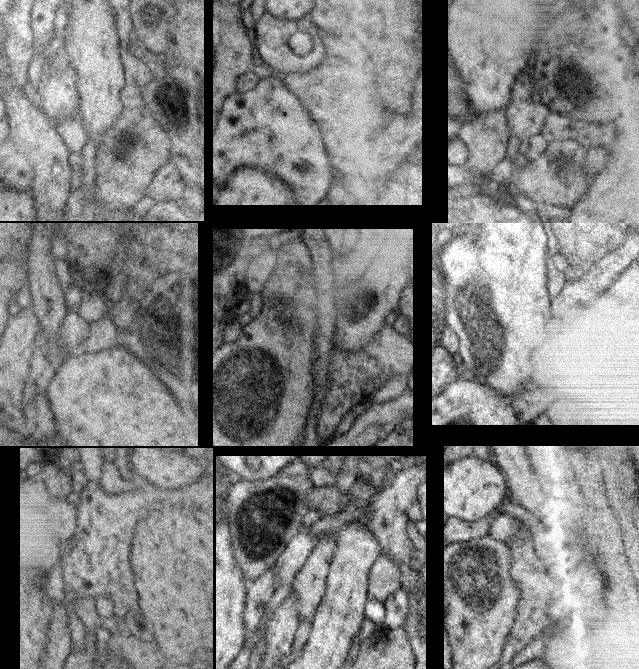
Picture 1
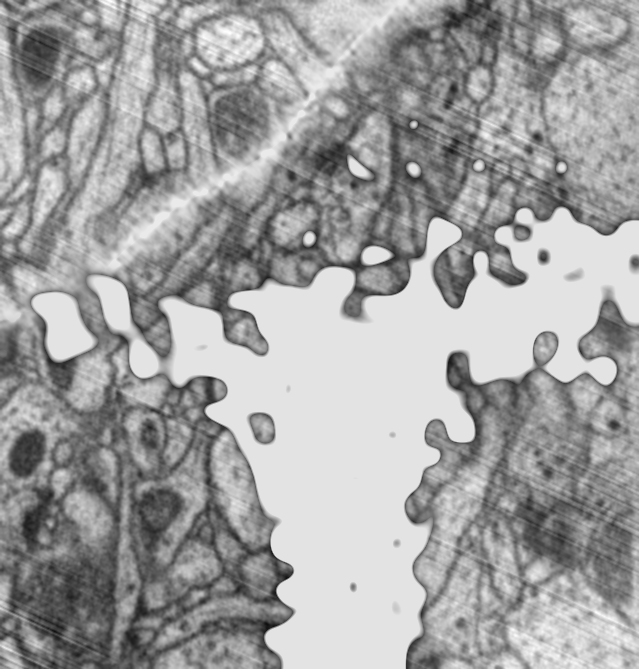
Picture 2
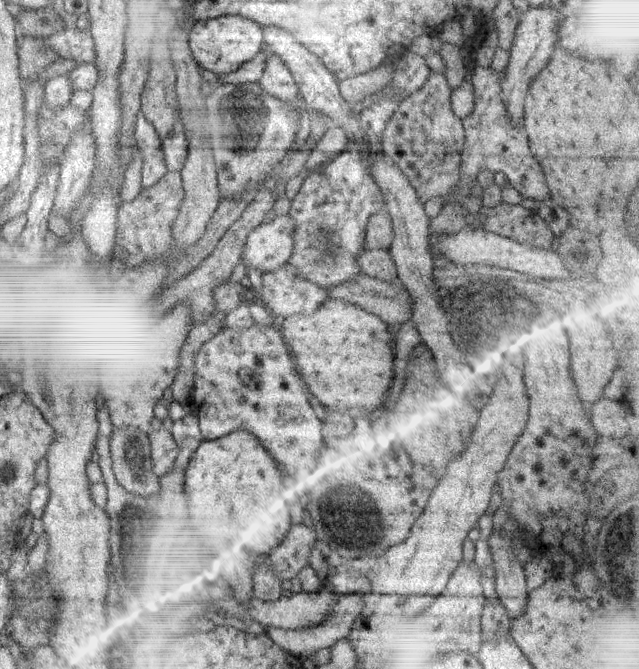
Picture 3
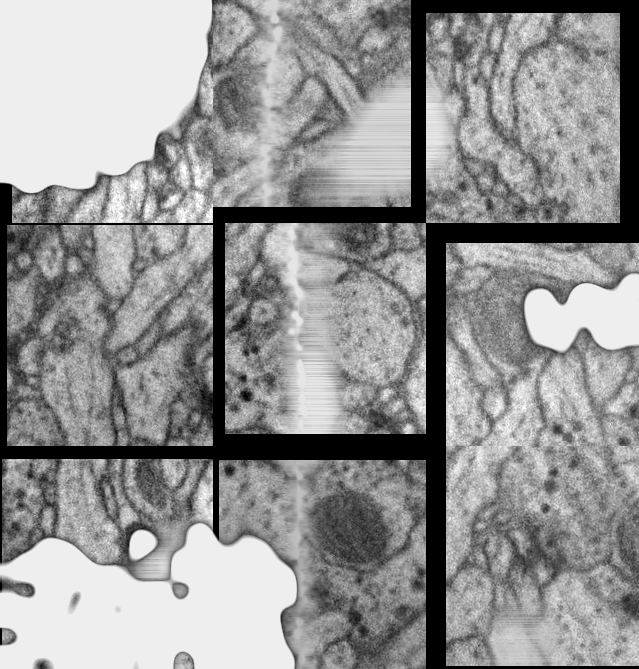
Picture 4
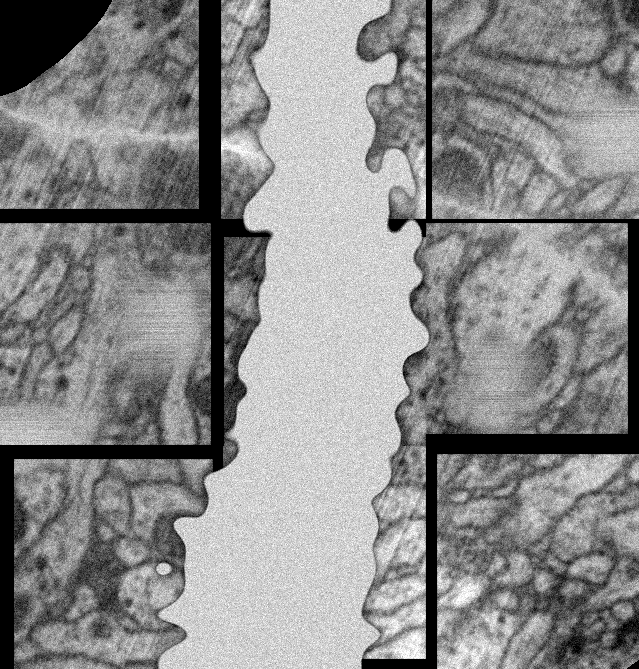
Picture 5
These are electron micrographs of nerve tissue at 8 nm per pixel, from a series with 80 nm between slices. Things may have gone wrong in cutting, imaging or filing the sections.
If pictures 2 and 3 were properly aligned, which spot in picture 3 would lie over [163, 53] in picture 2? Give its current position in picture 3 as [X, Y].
[161, 53]

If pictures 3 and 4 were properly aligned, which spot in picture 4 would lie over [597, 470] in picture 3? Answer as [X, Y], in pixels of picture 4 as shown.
[607, 461]

